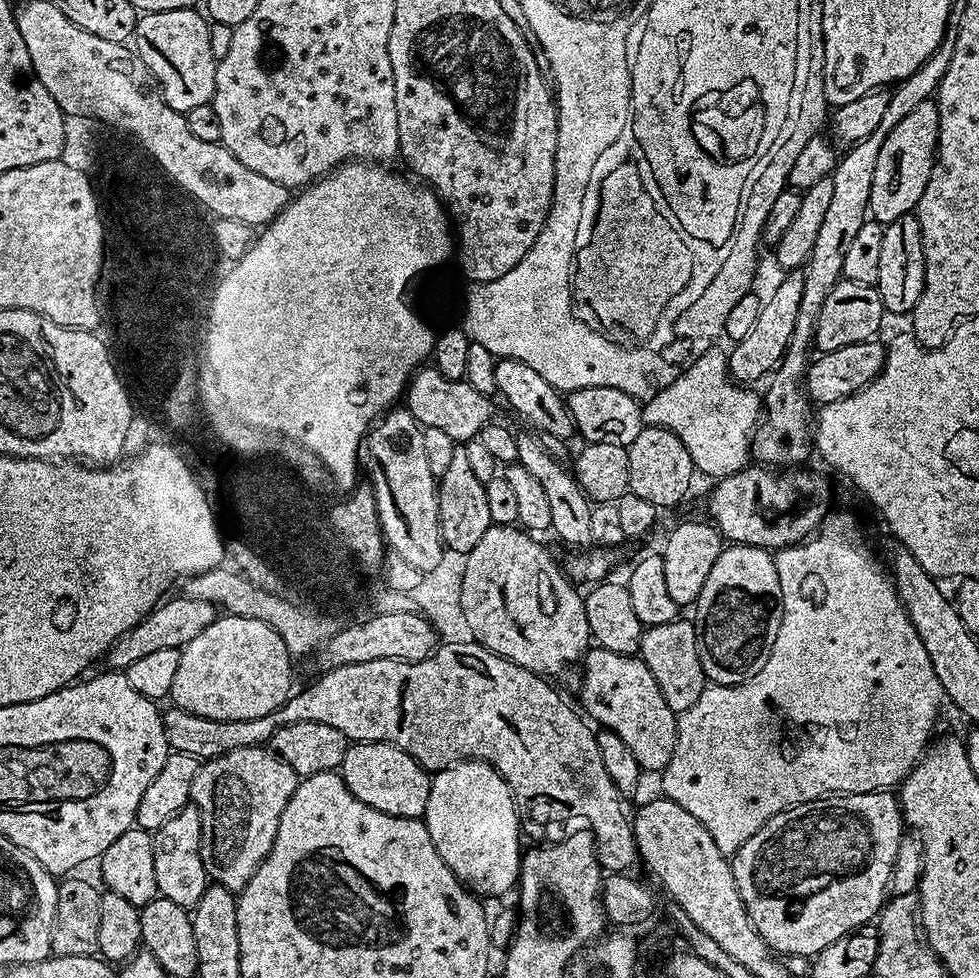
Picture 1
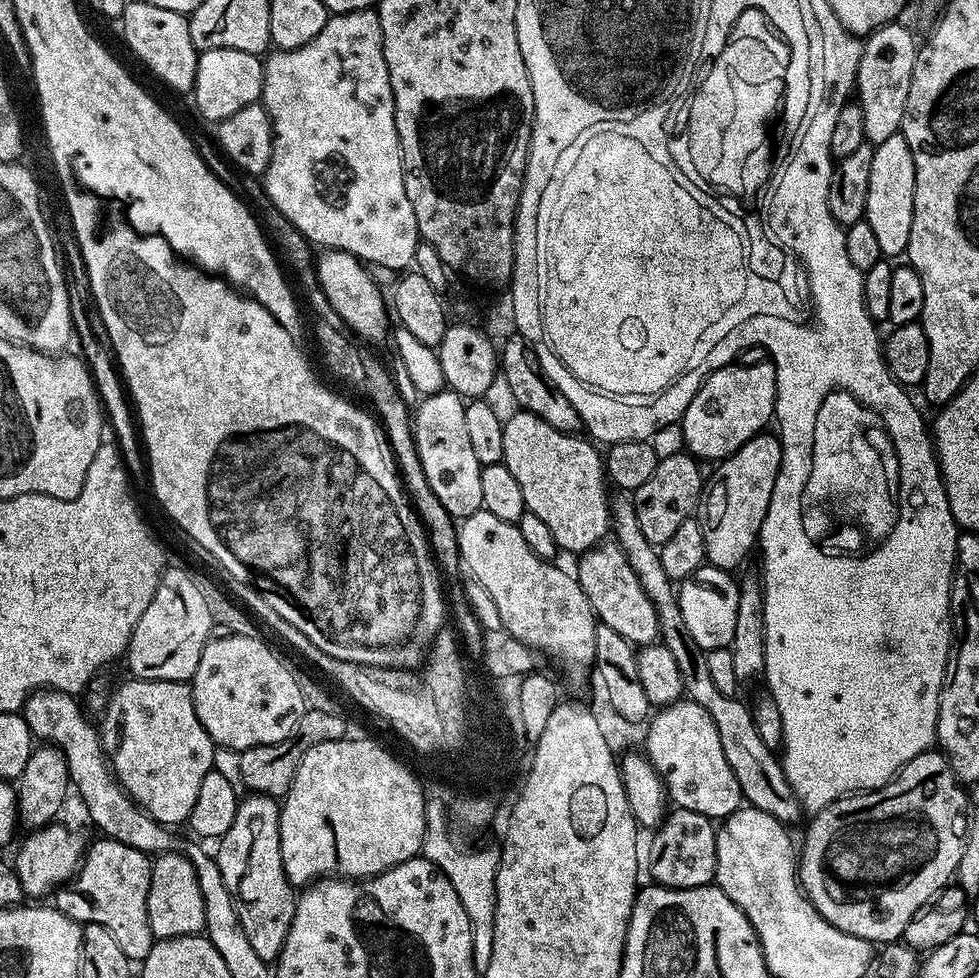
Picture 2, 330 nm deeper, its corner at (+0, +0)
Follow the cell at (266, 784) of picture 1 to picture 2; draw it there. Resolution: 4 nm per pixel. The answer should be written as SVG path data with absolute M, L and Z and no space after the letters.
M245 795L238 806L238 814L234 814L234 826L230 826L230 830L226 830L226 834L220 837L218 847L220 849L214 852L216 865L218 870L222 870L222 882L226 882L226 890L230 890L234 898L242 930L246 930L246 938L250 938L250 946L254 946L258 958L275 962L280 957L286 936L290 934L298 899L297 889L286 878L286 870L282 866L280 804L270 796Z

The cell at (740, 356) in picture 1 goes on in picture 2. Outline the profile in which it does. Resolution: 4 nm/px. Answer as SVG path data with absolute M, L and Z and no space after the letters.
M739 362L729 363L716 371L709 371L704 377L704 383L694 394L690 406L686 406L682 417L683 447L697 461L712 460L719 462L730 454L737 452L750 438L769 427L776 410L776 365L765 362L760 365L742 365Z

